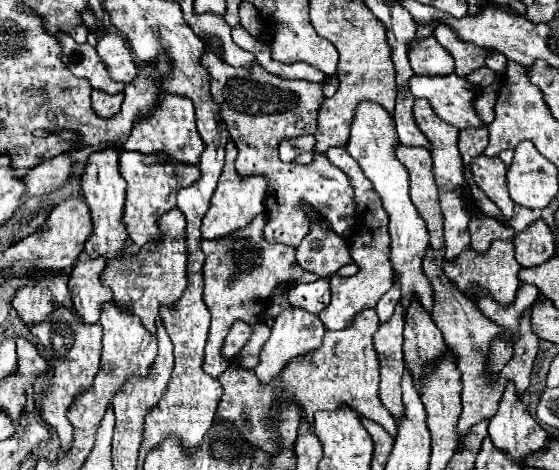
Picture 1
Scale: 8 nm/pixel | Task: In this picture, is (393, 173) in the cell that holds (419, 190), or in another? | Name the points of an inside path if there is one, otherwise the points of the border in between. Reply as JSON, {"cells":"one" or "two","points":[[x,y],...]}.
{"cells":"two","points":[[398,143],[395,149],[396,158],[400,160],[408,171],[410,198],[416,210],[418,210],[424,222],[426,222],[430,235],[429,247]]}

